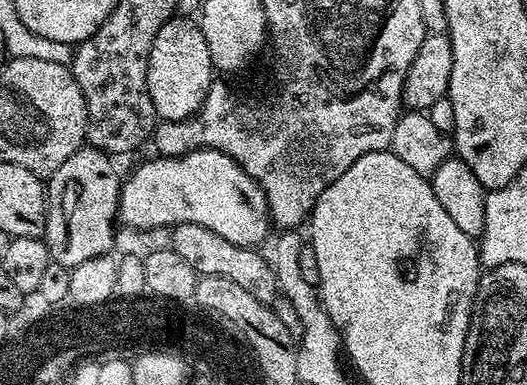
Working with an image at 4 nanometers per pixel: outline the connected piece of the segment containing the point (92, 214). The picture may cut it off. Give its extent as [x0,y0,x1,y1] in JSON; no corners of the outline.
[43,147,121,269]

